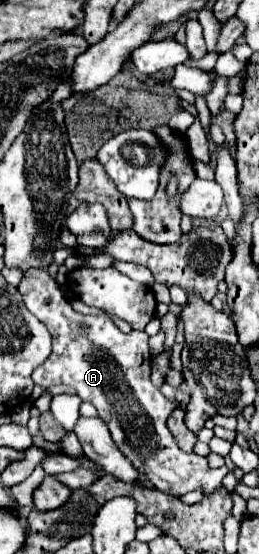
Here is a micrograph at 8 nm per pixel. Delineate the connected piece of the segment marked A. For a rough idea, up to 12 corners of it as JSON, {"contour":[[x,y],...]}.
{"contour":[[46,269],[18,291],[52,335],[32,373],[98,409],[158,491],[222,485],[184,453],[144,331],[74,311]]}

